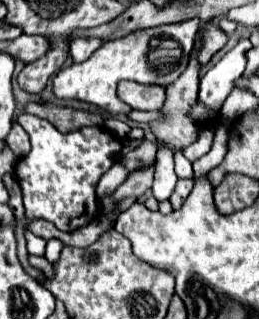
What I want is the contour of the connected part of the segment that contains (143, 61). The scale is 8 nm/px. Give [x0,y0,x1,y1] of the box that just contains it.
[53,19,201,115]

